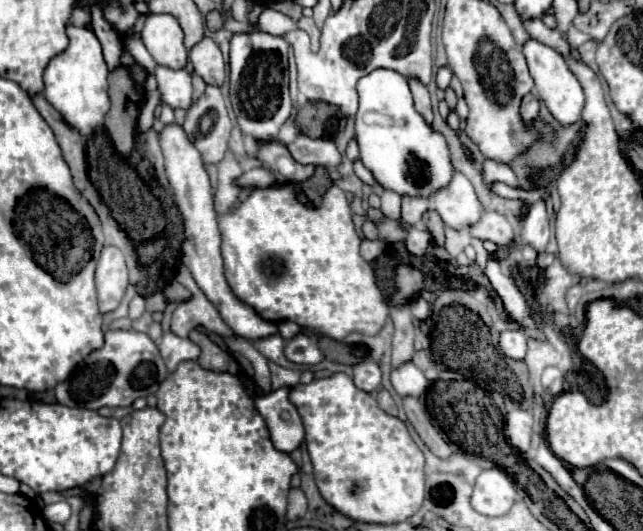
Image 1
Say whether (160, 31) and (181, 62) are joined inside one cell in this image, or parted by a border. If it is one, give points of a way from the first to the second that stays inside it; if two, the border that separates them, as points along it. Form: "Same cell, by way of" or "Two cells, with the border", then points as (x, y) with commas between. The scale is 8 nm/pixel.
Same cell, by way of (182, 61)

